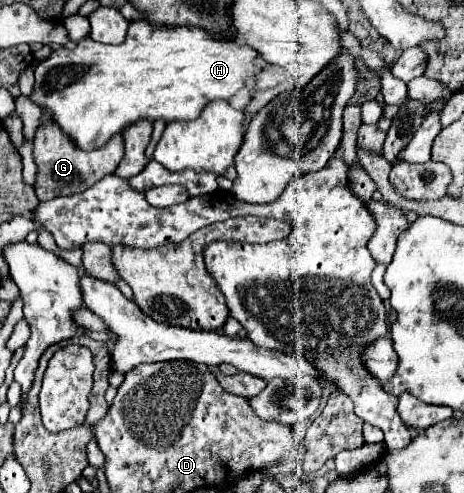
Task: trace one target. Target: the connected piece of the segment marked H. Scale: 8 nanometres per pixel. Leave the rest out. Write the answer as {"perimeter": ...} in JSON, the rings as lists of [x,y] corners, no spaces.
{"perimeter":[[[131,21],[129,23],[129,33],[125,37],[123,43],[119,45],[105,45],[105,43],[95,43],[93,39],[85,37],[83,41],[77,43],[75,49],[55,49],[47,61],[39,63],[35,69],[35,91],[31,95],[31,99],[39,105],[45,107],[53,113],[53,119],[59,123],[59,127],[77,143],[79,149],[91,151],[91,149],[99,149],[103,147],[111,135],[123,131],[127,125],[139,121],[139,119],[149,119],[149,121],[191,121],[197,119],[203,111],[203,107],[207,107],[207,103],[215,101],[215,99],[231,99],[239,89],[245,87],[247,79],[257,77],[259,71],[263,71],[263,67],[259,67],[255,61],[259,59],[259,53],[247,45],[247,43],[239,43],[237,39],[215,39],[215,35],[207,35],[207,31],[203,31],[203,27],[163,27],[163,25],[155,25],[155,23],[147,23],[147,21]]]}

